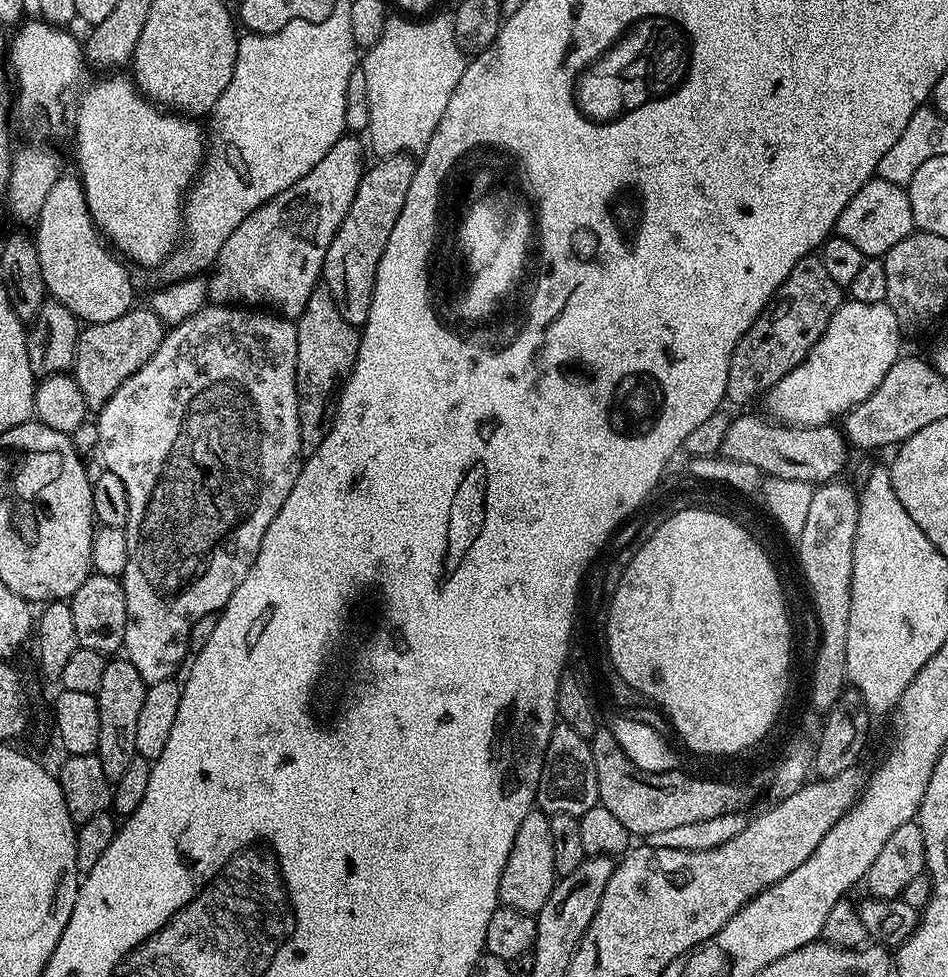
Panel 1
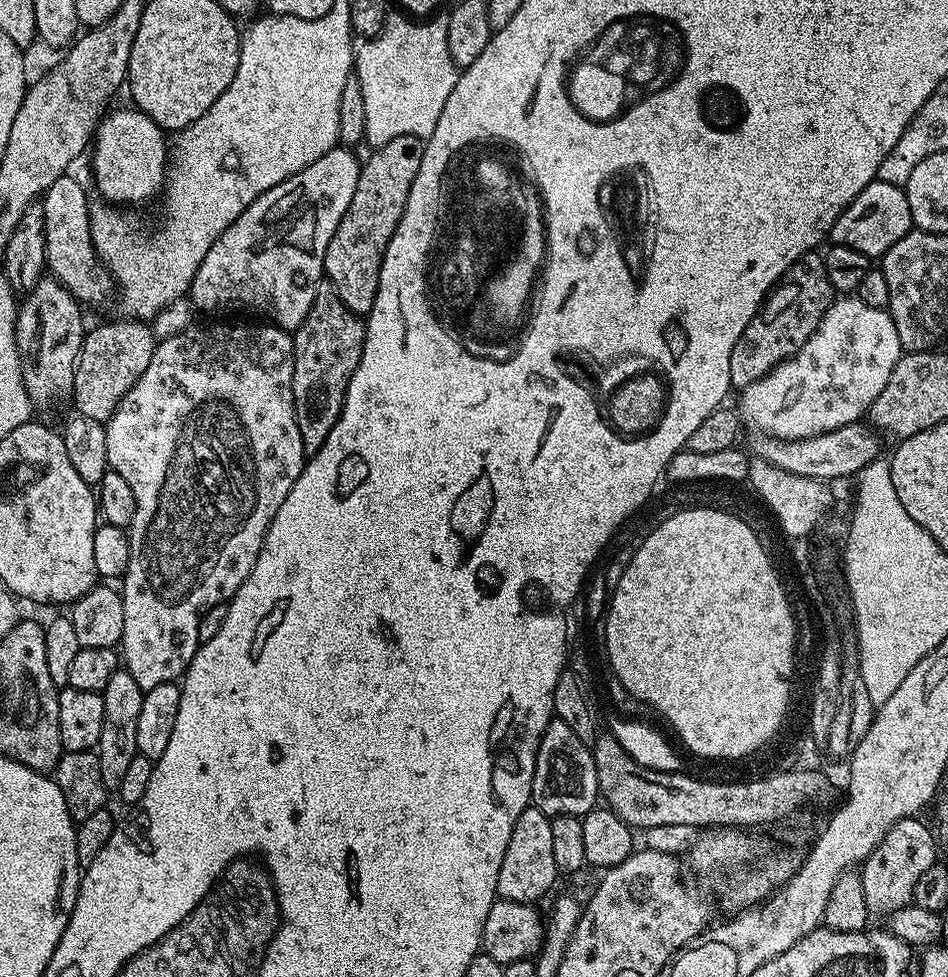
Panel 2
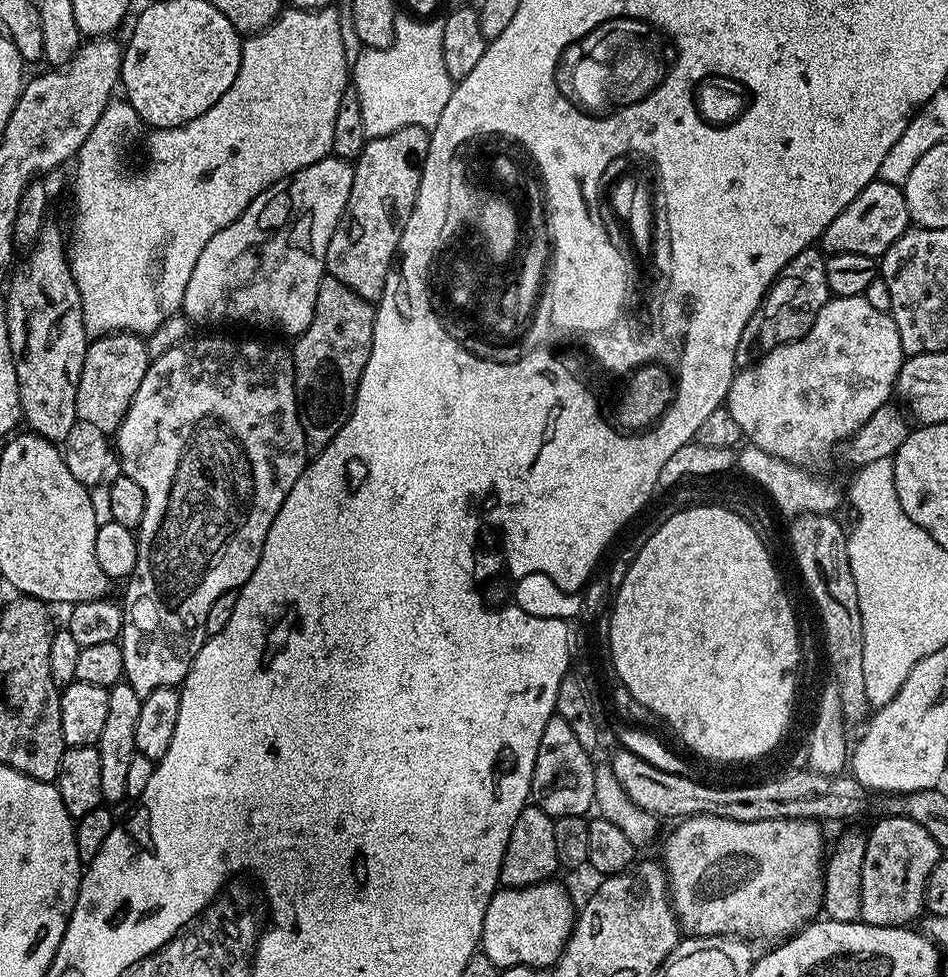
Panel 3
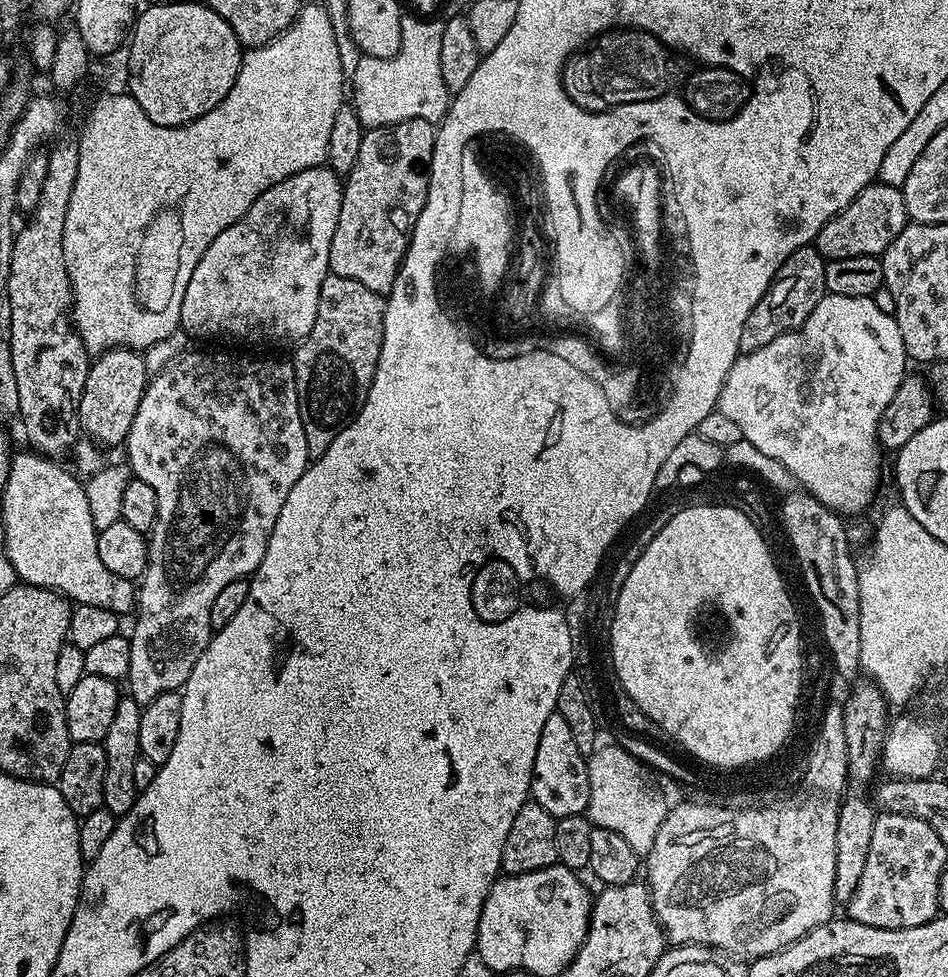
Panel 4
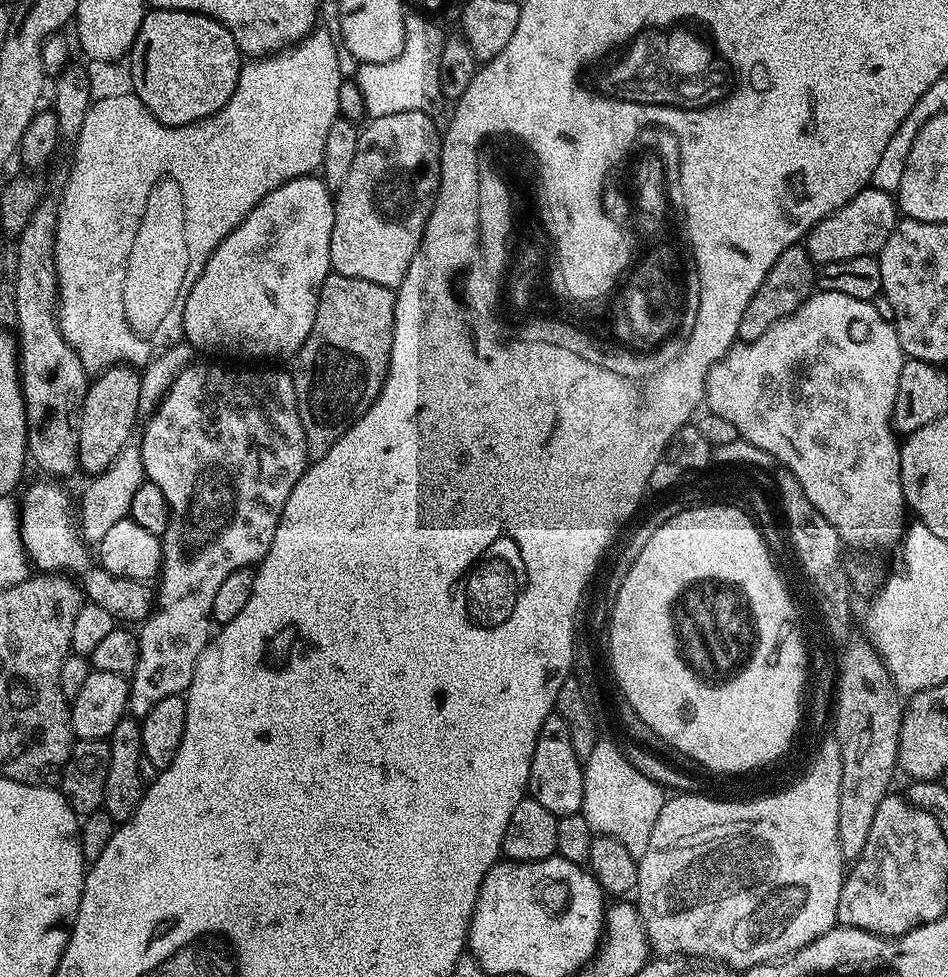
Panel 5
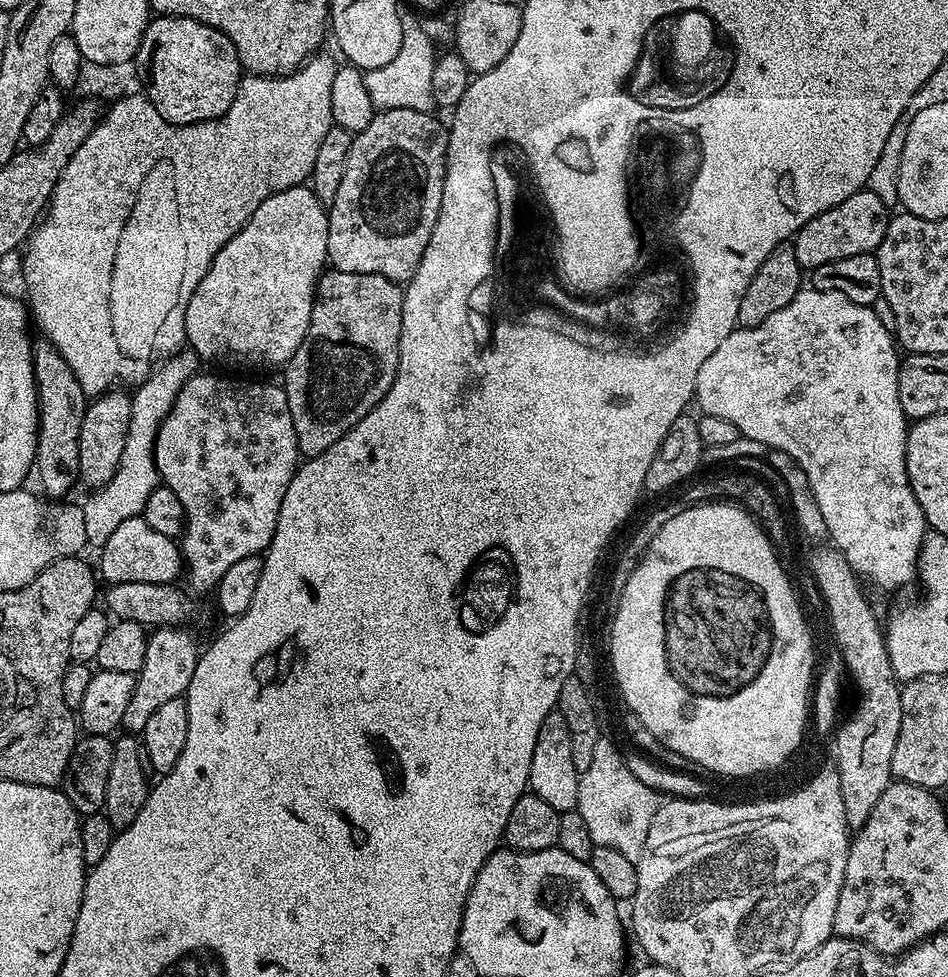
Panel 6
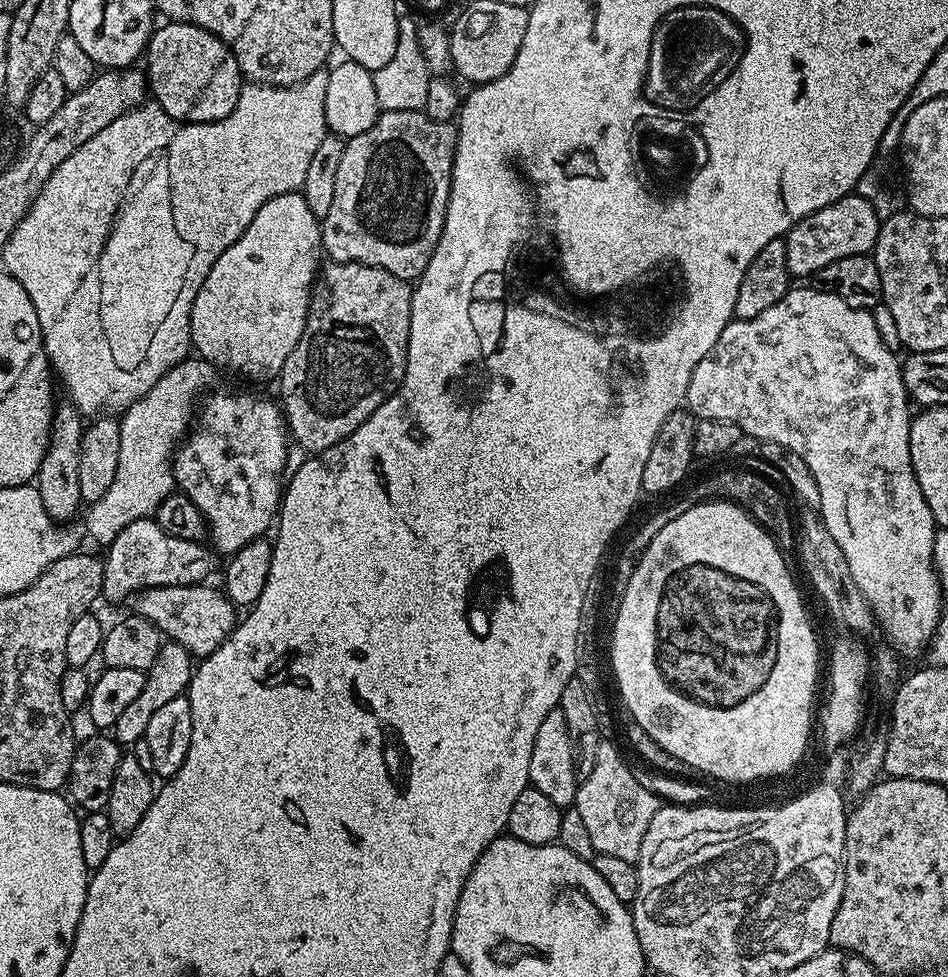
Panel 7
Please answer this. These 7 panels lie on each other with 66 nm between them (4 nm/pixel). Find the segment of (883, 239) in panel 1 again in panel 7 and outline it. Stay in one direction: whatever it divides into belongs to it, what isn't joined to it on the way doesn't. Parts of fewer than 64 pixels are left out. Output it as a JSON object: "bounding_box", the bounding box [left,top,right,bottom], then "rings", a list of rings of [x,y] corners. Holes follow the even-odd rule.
{"bounding_box":[783,194,882,277],"rings":[[[853,194],[798,221],[783,237],[786,266],[793,277],[815,277],[818,270],[838,262],[838,258],[866,256],[876,247],[882,217],[866,197]]]}

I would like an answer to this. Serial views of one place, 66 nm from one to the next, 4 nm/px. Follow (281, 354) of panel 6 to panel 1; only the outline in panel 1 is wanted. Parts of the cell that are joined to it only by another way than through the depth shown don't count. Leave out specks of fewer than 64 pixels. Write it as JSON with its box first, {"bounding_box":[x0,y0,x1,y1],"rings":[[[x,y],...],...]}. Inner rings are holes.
{"bounding_box":[207,135,366,318],"rings":[[[359,135],[340,136],[338,142],[326,150],[326,158],[322,158],[322,162],[318,162],[306,178],[298,178],[294,186],[282,190],[282,194],[270,198],[270,202],[245,218],[242,226],[226,238],[211,269],[212,276],[207,277],[209,301],[213,304],[231,305],[235,302],[240,306],[263,306],[285,318],[300,317],[302,310],[306,310],[306,298],[310,298],[314,286],[321,283],[326,250],[338,226],[342,226],[342,218],[346,218],[346,210],[350,210],[354,194],[358,194],[358,186],[366,171],[364,148],[366,152],[365,141]]]}

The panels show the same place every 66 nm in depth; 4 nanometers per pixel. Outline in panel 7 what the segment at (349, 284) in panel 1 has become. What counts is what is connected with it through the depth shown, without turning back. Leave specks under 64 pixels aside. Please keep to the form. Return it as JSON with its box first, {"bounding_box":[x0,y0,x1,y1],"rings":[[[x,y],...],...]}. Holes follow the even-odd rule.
{"bounding_box":[320,110,458,282],"rings":[[[423,110],[381,112],[366,134],[351,137],[342,150],[330,214],[322,218],[320,243],[329,261],[378,266],[409,282],[420,279],[438,242],[452,193],[452,167],[458,128],[452,122],[431,120]]]}

